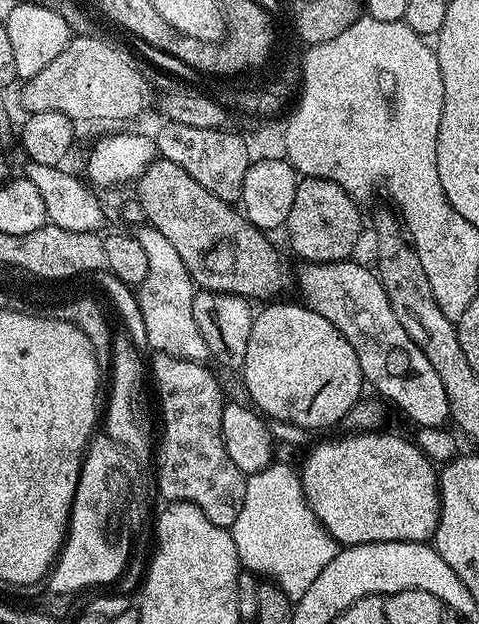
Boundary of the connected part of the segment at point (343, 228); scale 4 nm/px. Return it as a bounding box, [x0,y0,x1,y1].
[284,178,362,263]

